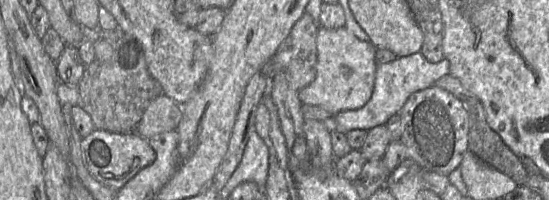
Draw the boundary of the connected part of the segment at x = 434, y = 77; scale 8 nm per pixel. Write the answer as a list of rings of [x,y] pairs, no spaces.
[[[421,51],[403,57],[397,57],[389,63],[378,63],[374,89],[370,100],[356,110],[341,111],[334,116],[338,132],[346,134],[351,130],[370,130],[386,122],[395,114],[399,114],[405,102],[415,92],[429,88],[442,76],[450,73],[450,63],[446,58],[440,62],[430,63]]]

